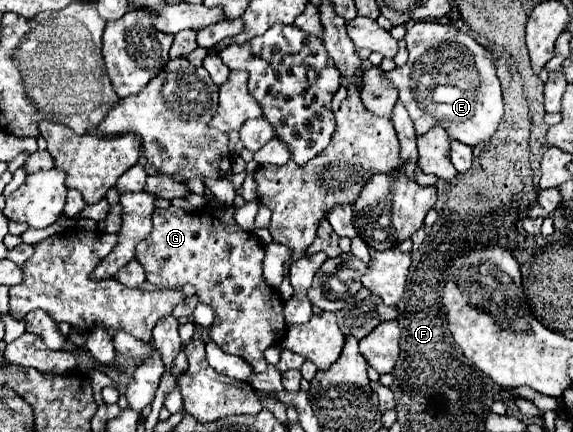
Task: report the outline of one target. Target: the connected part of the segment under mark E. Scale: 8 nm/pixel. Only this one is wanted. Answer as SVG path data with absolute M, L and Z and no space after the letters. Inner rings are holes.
M408 22L404 38L410 58L404 66L386 72L386 76L398 88L398 100L406 106L416 126L416 134L420 136L440 124L450 138L460 140L462 144L476 146L478 142L488 140L504 116L502 92L492 54L466 32L440 22ZM458 50L462 52L462 62L436 62L446 60L446 56L454 56L456 60Z

